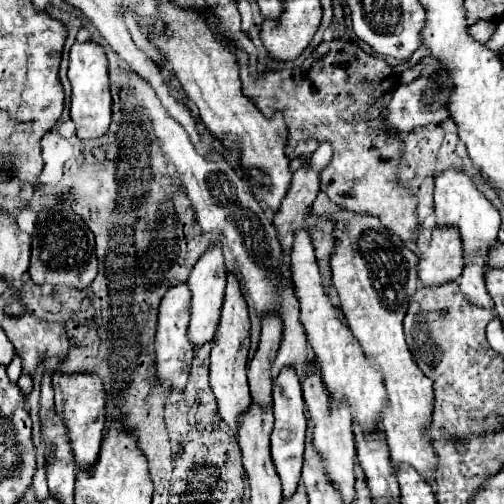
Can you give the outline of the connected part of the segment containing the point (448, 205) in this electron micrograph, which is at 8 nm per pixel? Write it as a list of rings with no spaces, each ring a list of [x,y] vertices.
[[[448,167],[446,171],[436,177],[436,187],[434,187],[434,203],[436,203],[436,219],[438,225],[454,225],[458,227],[462,235],[462,245],[464,245],[464,259],[468,261],[474,249],[480,249],[484,259],[488,257],[490,247],[498,239],[498,229],[500,229],[500,213],[496,207],[484,197],[484,193],[478,191],[476,183],[466,177],[466,173],[458,167]]]

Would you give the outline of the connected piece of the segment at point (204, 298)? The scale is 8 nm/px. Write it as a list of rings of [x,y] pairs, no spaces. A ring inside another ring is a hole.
[[[220,243],[210,245],[208,251],[204,251],[204,255],[198,259],[196,267],[192,269],[192,275],[188,277],[188,287],[192,291],[192,319],[190,319],[188,337],[190,337],[190,343],[198,349],[204,343],[212,341],[220,321],[224,289],[226,289],[226,267],[224,267],[224,255],[222,255]]]

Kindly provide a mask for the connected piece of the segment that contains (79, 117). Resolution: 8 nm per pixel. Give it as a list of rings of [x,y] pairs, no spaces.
[[[94,41],[74,43],[70,51],[70,67],[68,79],[72,83],[72,101],[70,101],[70,119],[76,125],[78,139],[92,139],[100,137],[108,131],[112,119],[112,97],[110,97],[110,83],[108,83],[108,59],[104,49]]]

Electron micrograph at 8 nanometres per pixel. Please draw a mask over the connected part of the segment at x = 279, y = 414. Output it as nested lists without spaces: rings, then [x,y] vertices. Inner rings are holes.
[[[286,367],[284,371],[280,371],[280,375],[276,377],[274,383],[274,431],[272,431],[272,459],[276,465],[276,471],[280,475],[282,481],[282,489],[284,489],[284,497],[290,497],[296,491],[296,485],[300,481],[300,471],[302,471],[302,453],[304,453],[304,433],[306,433],[306,417],[304,417],[304,397],[302,397],[302,387],[300,387],[300,379],[296,375],[296,371],[292,371],[290,367]]]

